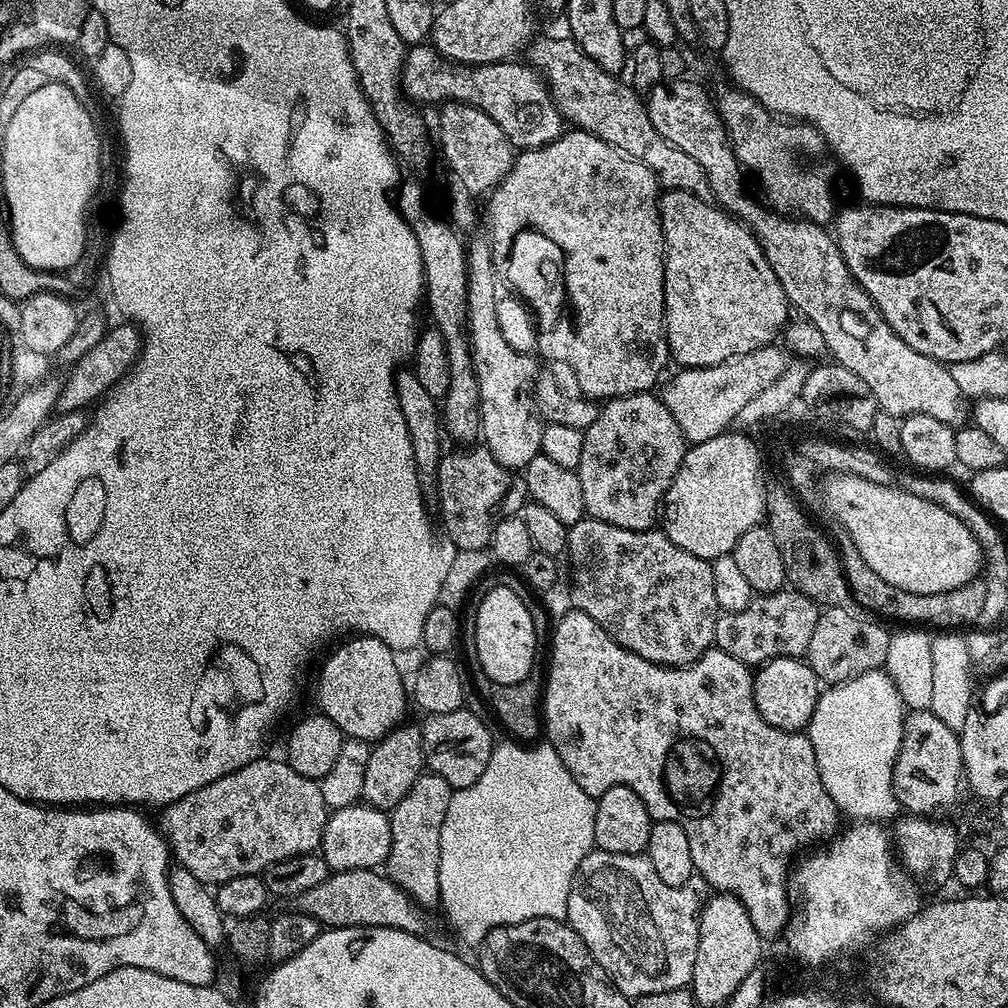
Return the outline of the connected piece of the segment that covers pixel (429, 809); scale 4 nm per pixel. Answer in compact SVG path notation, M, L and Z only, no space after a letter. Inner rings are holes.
M422 774L414 786L410 786L406 798L390 812L392 845L386 861L386 875L425 910L440 904L440 839L453 791L440 776Z

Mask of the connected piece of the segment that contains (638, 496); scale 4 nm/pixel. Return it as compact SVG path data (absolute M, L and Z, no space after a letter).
M652 392L615 396L601 407L598 418L583 433L582 462L574 471L582 482L585 513L591 519L610 522L610 526L622 526L622 530L649 531L655 520L657 523L664 496L682 466L686 451L684 434L663 399Z

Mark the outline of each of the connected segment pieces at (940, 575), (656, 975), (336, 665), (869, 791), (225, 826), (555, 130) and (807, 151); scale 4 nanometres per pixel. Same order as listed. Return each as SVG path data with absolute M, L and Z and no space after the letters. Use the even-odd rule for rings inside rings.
M840 470L824 484L824 504L851 538L866 565L897 590L942 594L981 575L984 555L974 534L947 510L899 486L879 484Z
M593 850L586 854L586 858L582 858L578 870L572 876L566 922L574 931L579 932L592 957L602 966L602 970L607 974L608 979L616 985L621 994L635 998L658 994L659 992L669 992L675 988L688 988L691 985L694 974L694 954L698 954L700 912L704 908L704 902L709 892L707 882L699 874L692 876L682 886L666 886L666 882L662 882L662 878L658 878L658 874L654 874L654 866L650 866L647 855L631 856L630 854L610 854L609 852Z
M353 635L345 644L340 644L324 660L320 677L316 680L316 704L323 715L328 716L340 728L345 737L354 740L375 742L383 740L387 732L401 723L404 716L404 696L406 700L406 680L400 677L400 668L392 657L385 641L376 636Z
M883 670L867 672L821 691L806 734L810 738L810 746L814 746L814 758L818 762L818 774L822 774L822 786L826 786L826 794L834 798L834 806L841 817L848 819L849 816L852 822L890 822L901 815L902 809L892 785L892 767L896 765L896 755L900 752L900 743L904 741L905 723L904 699Z
M284 758L252 760L246 766L178 798L174 803L163 805L161 812L164 813L158 819L158 827L161 836L168 842L175 863L177 860L185 873L188 871L204 886L219 886L230 882L230 878L262 874L274 866L274 862L282 862L282 858L316 852L330 815L326 802L322 802L319 783L298 774L298 770L291 768Z
M416 44L407 49L402 68L401 89L407 99L418 102L457 102L473 105L489 114L515 149L548 145L565 131L563 116L539 71L531 65L507 60L461 65L439 54L433 45Z
M727 86L720 93L715 93L714 103L718 111L720 111L720 117L724 123L724 129L728 132L728 141L730 146L734 150L734 154L738 158L741 168L745 173L756 175L756 180L760 183L760 188L764 191L762 200L767 207L771 208L773 212L779 212L781 216L790 216L793 218L799 218L802 220L809 220L815 224L823 224L825 226L833 223L834 217L838 211L838 203L836 204L836 196L832 191L836 188L836 160L837 157L830 151L827 141L824 140L824 136L820 130L812 124L805 124L803 122L797 122L791 118L781 118L779 115L773 114L763 102L756 99L755 95L751 92L744 92L739 86Z

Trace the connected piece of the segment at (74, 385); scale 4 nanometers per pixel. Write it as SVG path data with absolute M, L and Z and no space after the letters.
M120 322L117 328L109 327L105 331L104 337L82 358L78 358L75 364L71 365L68 377L63 377L58 394L58 402L55 406L56 412L79 412L95 405L103 397L108 389L126 375L129 368L136 363L140 356L140 346L142 343L142 333L135 324L131 322Z

